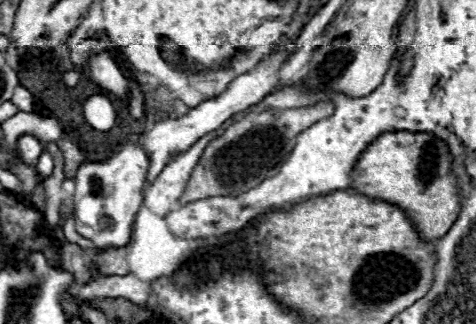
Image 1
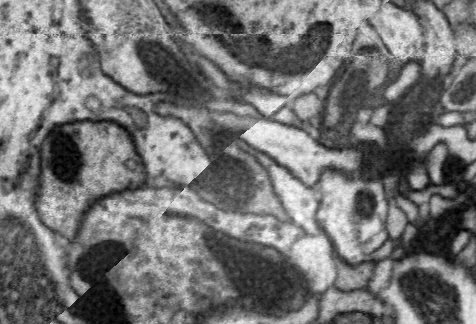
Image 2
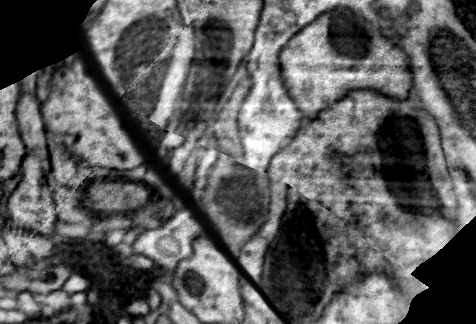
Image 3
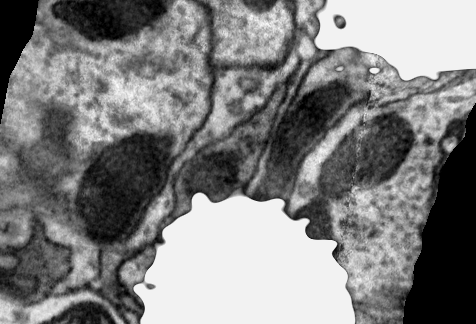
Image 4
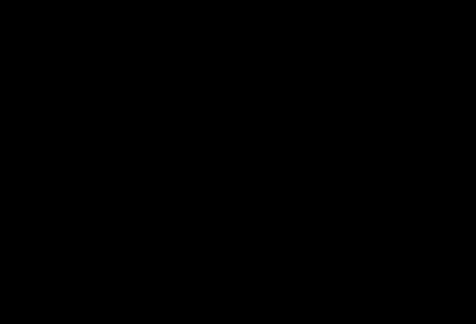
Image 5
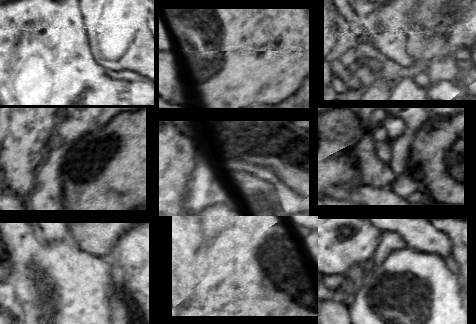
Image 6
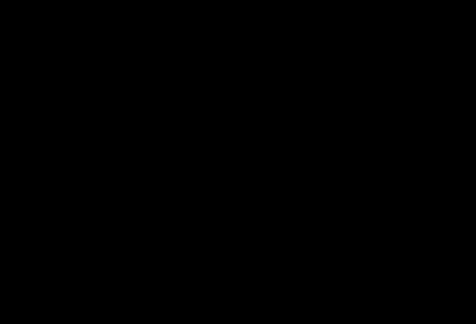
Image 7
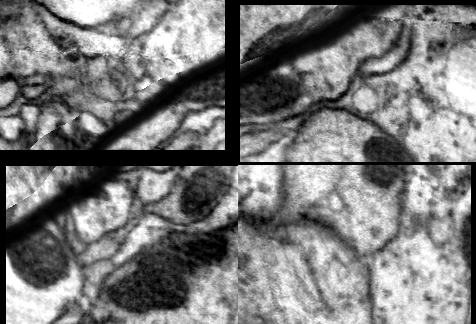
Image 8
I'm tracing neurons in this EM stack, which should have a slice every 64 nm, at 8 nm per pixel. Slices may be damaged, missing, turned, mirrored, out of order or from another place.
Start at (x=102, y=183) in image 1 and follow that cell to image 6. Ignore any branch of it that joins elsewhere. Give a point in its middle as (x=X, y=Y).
(x=335, y=242)

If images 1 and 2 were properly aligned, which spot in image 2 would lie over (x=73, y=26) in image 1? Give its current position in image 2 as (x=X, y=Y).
(x=390, y=37)

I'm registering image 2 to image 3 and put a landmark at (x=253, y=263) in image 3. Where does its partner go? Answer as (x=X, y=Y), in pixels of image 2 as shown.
(x=282, y=241)

